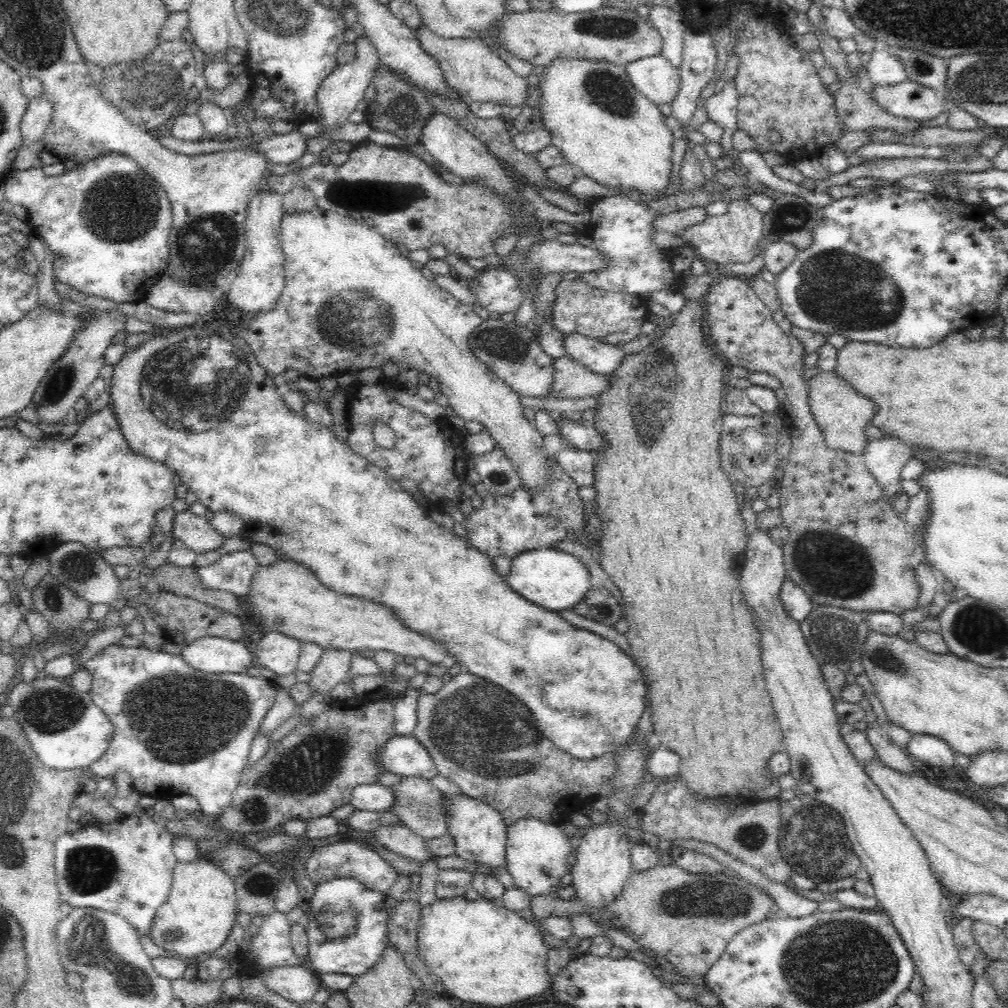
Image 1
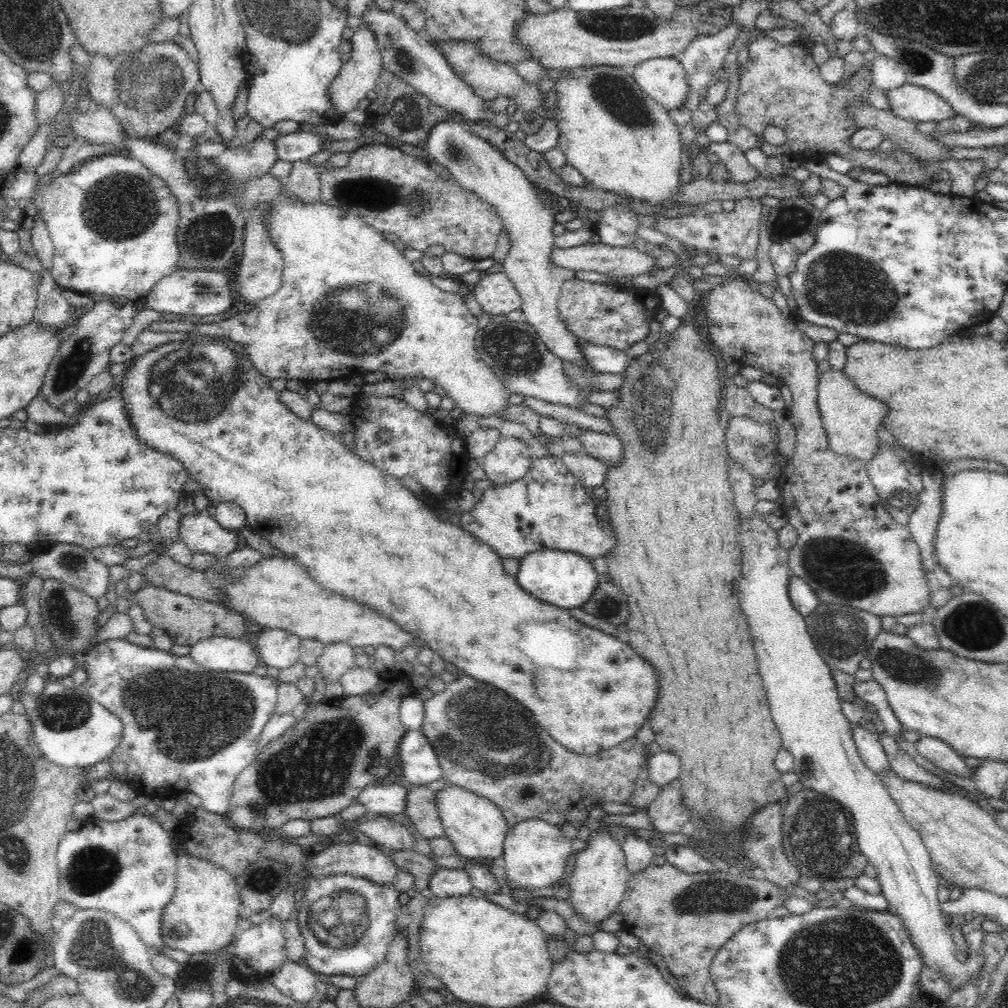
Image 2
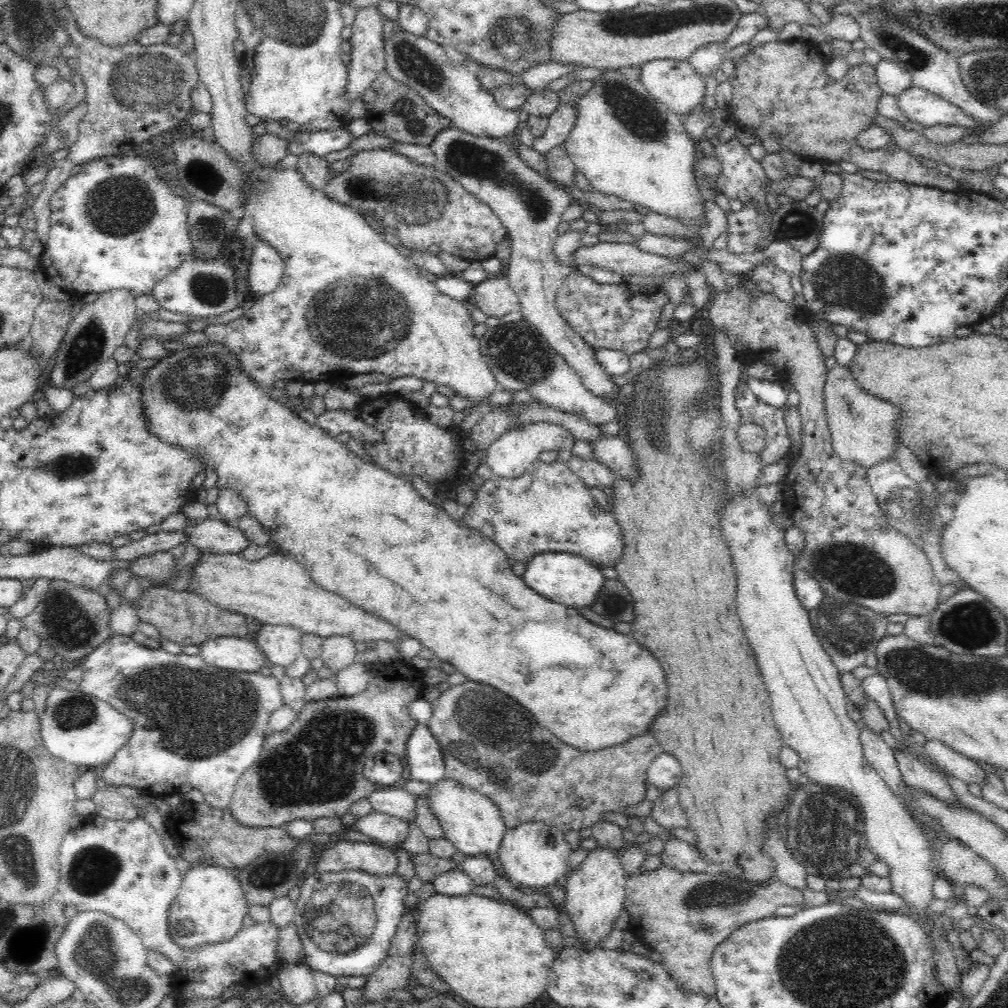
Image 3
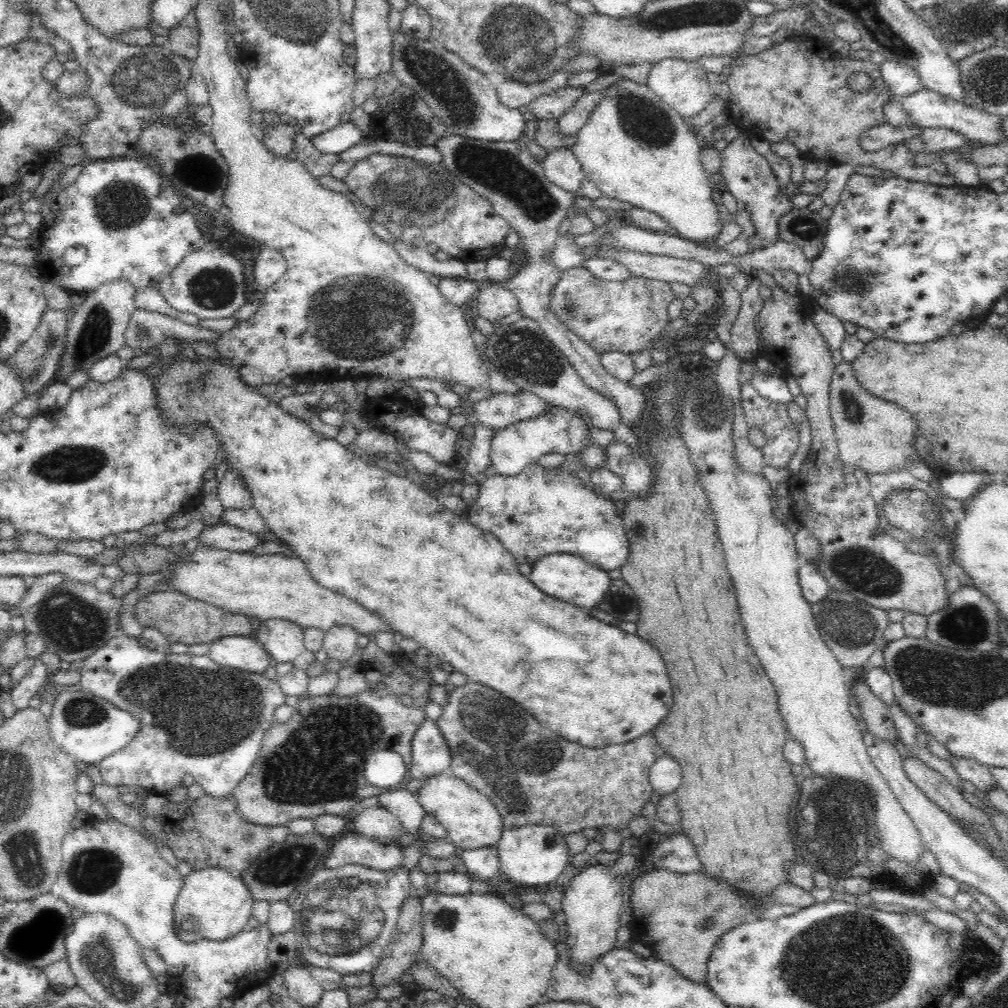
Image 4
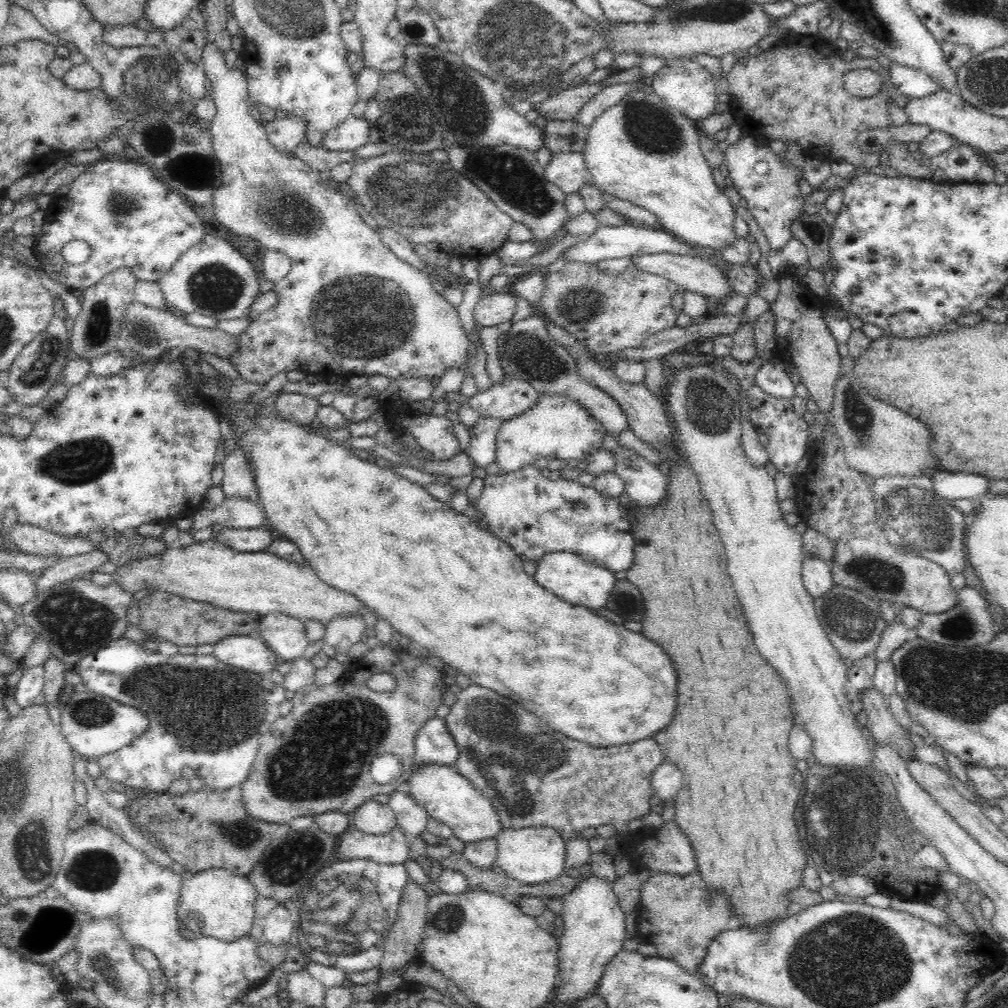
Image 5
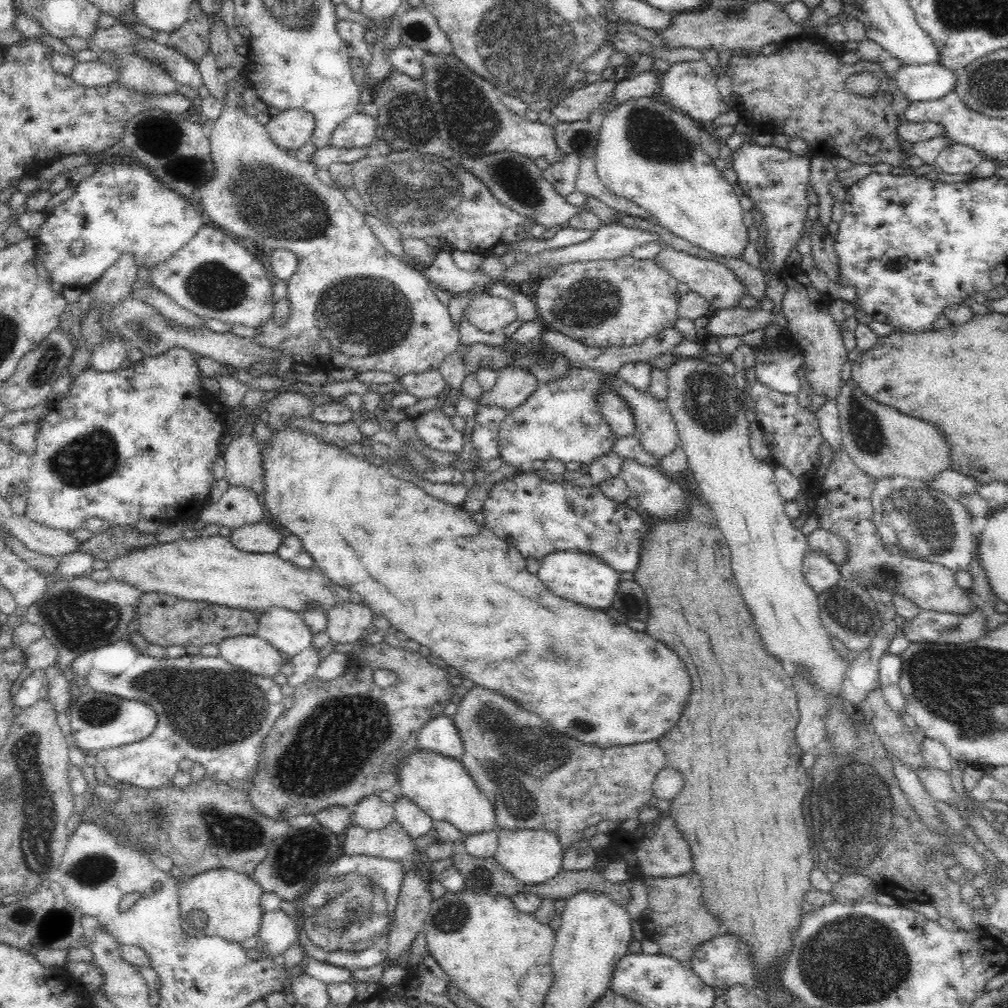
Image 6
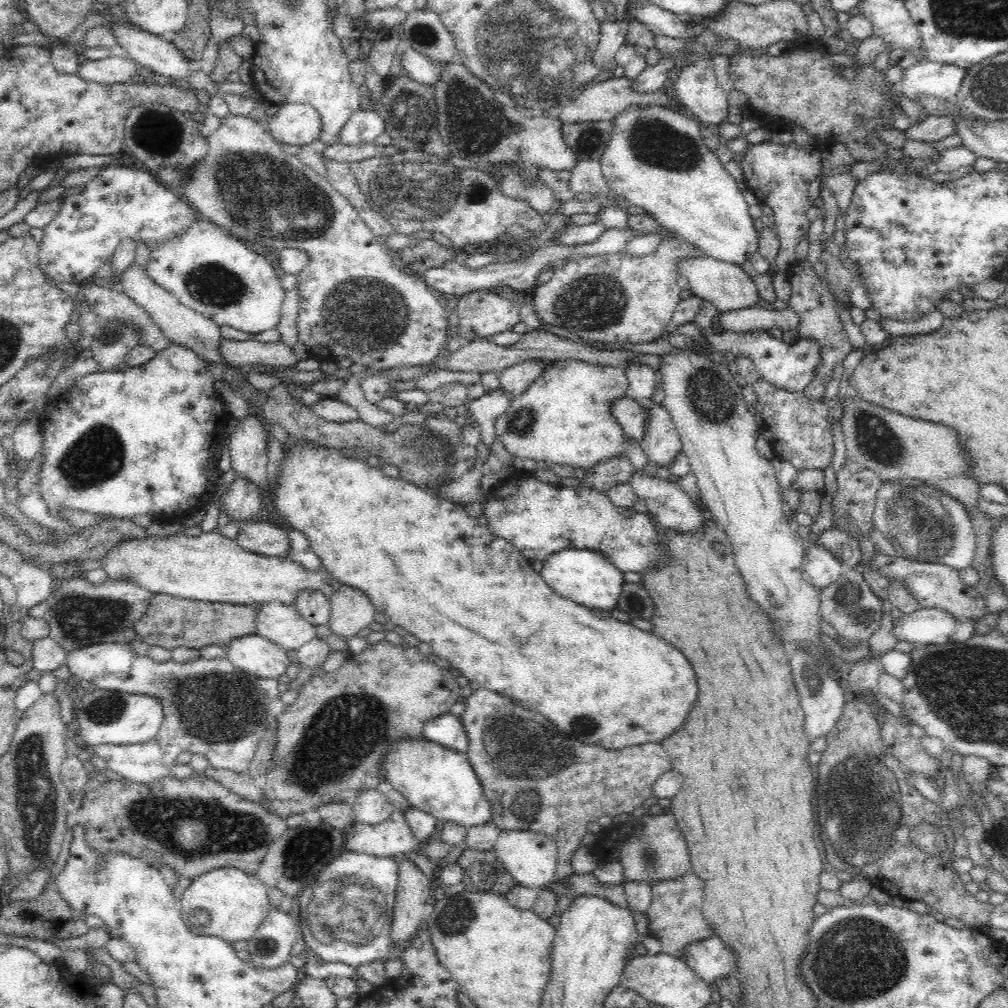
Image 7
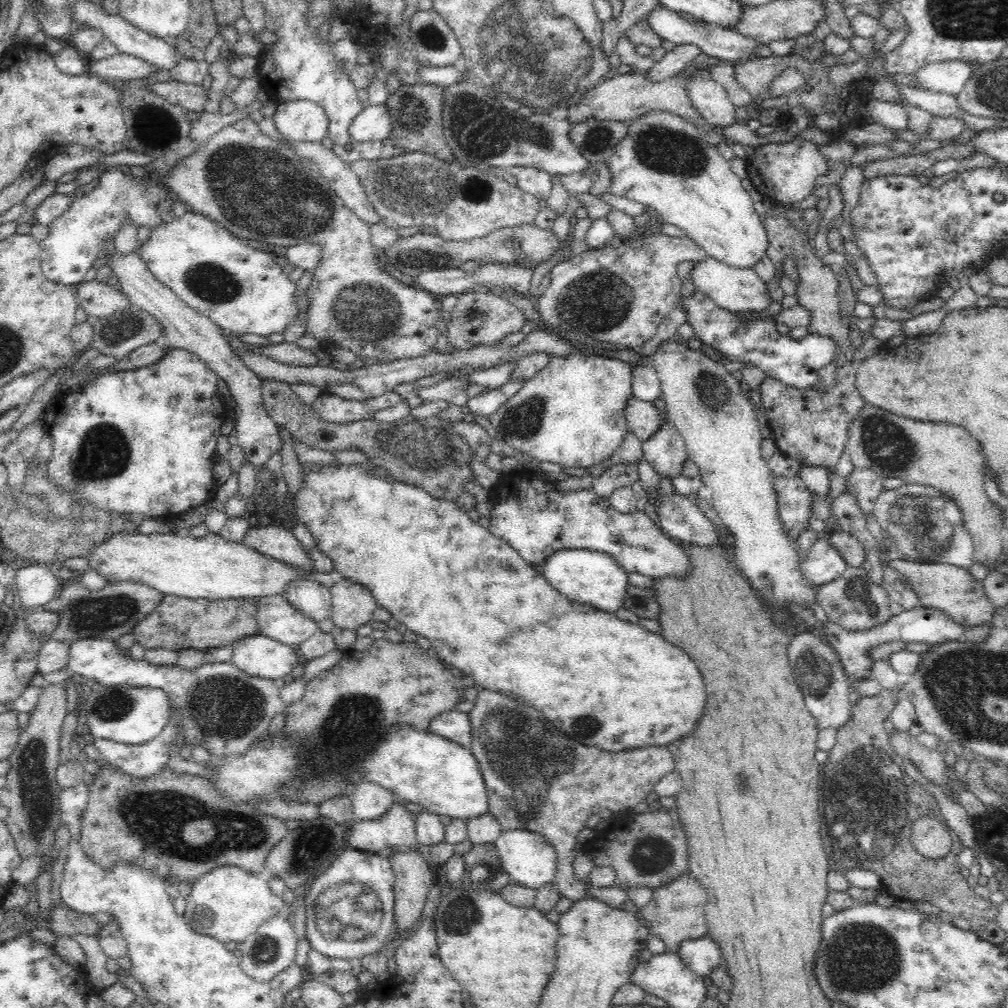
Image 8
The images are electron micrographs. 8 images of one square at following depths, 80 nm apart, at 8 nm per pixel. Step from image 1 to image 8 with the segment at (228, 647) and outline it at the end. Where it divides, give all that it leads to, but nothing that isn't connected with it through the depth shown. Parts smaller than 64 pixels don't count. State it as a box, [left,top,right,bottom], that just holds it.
[230,634,301,681]

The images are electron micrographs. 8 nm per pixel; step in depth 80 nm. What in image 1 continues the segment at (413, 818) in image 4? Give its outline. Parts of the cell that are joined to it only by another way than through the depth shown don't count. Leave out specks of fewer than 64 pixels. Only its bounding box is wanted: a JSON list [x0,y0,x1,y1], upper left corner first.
[349,783,394,811]

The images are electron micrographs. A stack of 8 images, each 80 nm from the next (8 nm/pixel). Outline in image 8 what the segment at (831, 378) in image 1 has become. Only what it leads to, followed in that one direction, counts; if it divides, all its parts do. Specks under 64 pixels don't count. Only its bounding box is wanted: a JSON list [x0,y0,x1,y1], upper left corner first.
[847,405,1007,570]

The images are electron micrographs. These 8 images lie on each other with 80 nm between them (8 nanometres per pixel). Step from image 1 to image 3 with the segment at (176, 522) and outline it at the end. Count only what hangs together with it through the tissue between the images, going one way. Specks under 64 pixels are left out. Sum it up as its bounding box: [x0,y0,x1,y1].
[184,516,248,554]

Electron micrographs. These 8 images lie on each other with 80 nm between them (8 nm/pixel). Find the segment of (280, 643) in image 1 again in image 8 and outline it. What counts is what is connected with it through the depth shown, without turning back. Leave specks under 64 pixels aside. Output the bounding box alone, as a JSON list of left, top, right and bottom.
[257,597,318,647]

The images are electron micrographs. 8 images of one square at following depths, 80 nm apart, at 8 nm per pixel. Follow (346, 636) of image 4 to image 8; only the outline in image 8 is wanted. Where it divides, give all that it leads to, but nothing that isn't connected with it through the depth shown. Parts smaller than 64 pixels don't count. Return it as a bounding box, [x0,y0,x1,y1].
[330,578,377,631]

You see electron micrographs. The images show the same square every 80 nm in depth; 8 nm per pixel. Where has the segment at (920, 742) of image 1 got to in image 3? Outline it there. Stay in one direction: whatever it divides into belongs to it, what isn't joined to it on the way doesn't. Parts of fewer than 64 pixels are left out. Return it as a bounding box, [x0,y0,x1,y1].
[921,739,985,785]

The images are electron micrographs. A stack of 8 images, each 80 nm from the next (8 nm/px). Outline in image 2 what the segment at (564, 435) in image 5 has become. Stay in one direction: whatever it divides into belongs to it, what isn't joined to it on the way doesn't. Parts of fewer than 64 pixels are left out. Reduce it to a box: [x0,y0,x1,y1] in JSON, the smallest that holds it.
[480,436,531,486]

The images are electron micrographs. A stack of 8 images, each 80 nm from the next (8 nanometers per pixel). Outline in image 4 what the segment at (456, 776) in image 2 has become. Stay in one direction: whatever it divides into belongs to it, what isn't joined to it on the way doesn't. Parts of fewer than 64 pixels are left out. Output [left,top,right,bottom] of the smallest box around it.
[434,681,664,836]

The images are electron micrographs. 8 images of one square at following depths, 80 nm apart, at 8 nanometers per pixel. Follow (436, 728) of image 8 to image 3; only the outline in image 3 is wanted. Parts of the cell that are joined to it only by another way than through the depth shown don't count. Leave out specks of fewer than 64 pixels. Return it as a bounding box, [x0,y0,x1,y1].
[406,724,445,783]

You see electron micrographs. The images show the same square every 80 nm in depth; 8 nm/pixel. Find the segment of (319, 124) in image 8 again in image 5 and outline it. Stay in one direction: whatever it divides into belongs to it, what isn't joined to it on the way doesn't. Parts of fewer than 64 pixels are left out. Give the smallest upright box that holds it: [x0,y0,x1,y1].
[267,115,307,154]

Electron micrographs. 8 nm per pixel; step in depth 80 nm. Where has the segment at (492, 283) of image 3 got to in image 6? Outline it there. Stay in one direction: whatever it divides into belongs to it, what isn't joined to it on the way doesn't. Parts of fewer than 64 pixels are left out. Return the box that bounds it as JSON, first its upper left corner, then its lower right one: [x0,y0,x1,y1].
[466,289,517,332]

